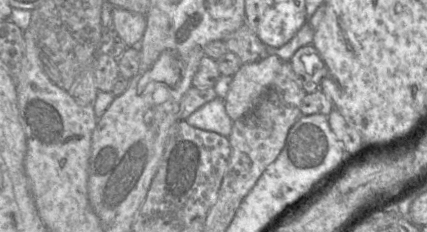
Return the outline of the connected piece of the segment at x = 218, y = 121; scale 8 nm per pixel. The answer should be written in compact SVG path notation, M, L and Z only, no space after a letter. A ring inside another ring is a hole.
M218 97L198 108L185 120L193 127L225 137L230 135L233 122L226 113L223 99Z

